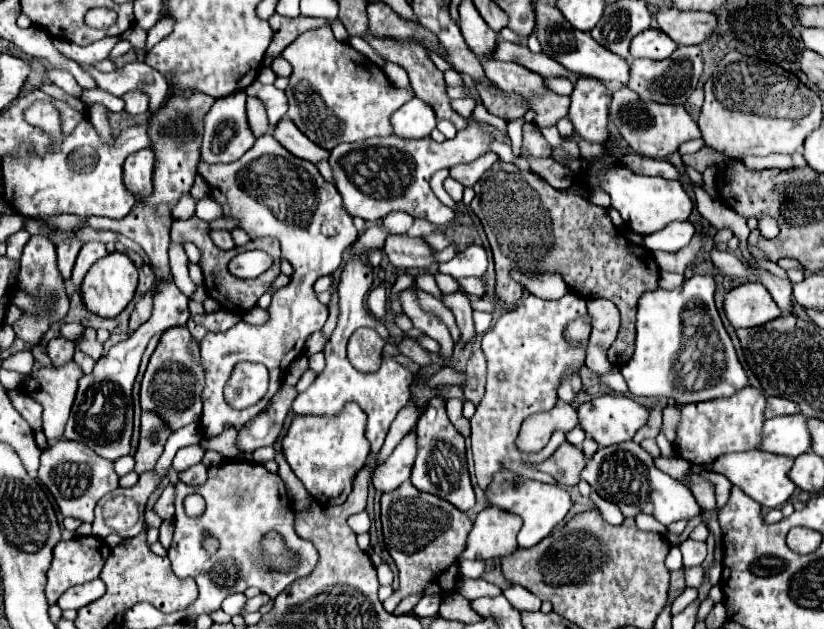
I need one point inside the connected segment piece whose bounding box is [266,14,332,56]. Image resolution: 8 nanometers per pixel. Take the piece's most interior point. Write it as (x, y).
(286, 30)

